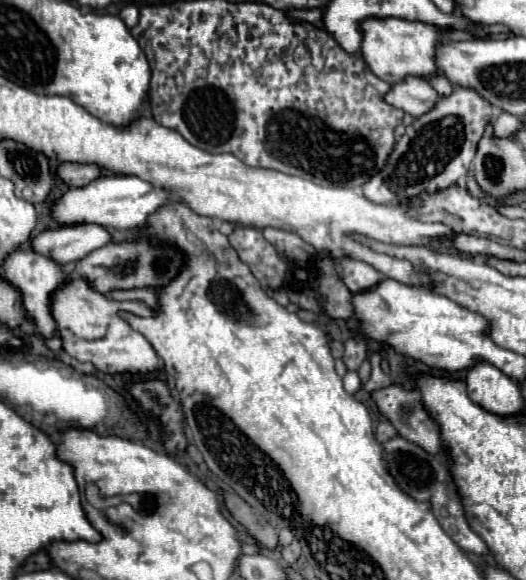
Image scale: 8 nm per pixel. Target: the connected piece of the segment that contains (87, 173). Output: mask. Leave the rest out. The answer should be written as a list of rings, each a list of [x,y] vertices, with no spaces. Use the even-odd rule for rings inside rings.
[[[61,164],[57,176],[69,186],[87,186],[101,176],[101,166],[97,164]]]

